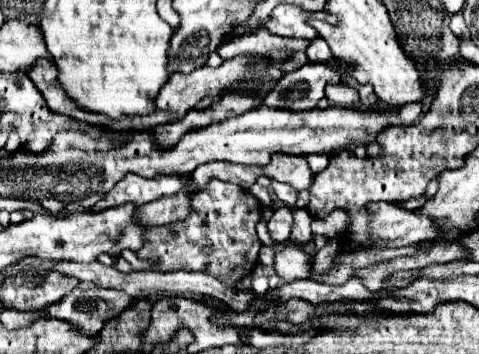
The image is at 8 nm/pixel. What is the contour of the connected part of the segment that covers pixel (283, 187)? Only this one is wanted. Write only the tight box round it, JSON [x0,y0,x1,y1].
[272,180,298,206]

